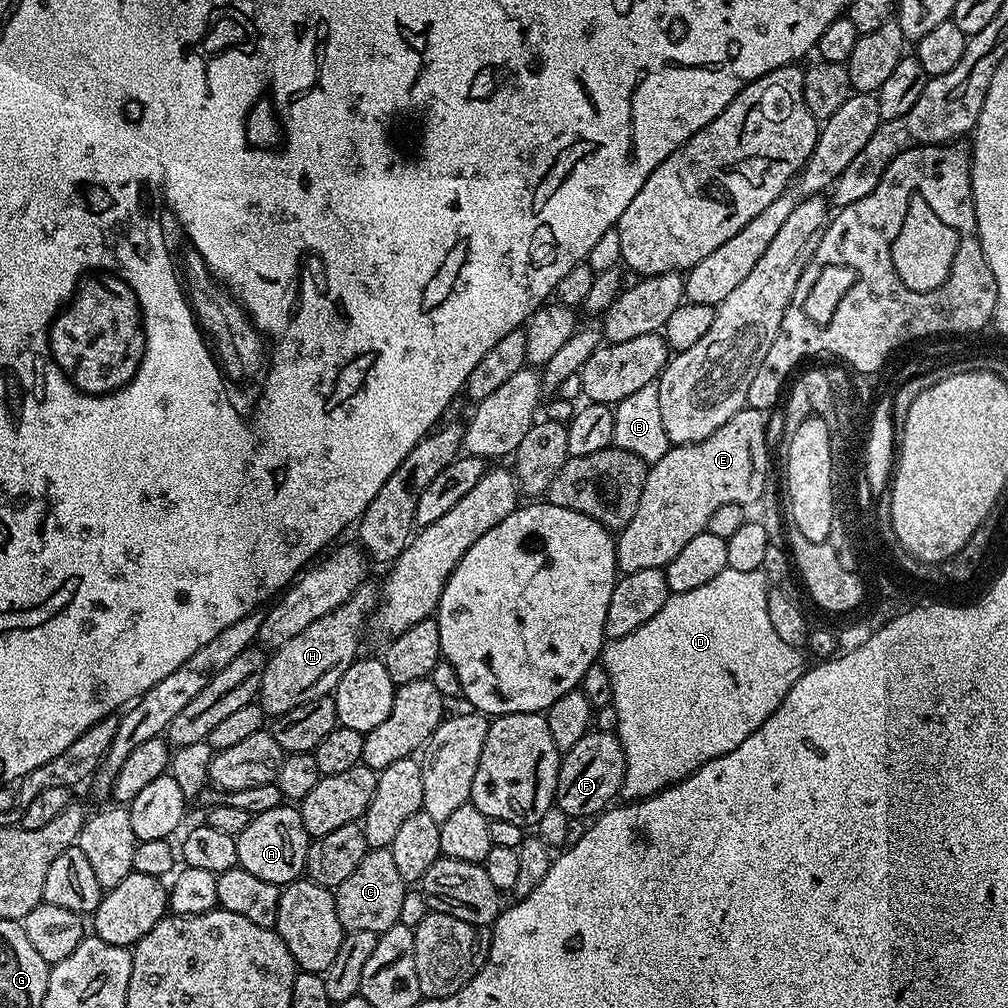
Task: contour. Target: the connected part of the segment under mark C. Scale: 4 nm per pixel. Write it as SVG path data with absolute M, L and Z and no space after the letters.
M391 848L371 849L362 862L358 862L358 870L334 889L338 922L345 933L370 930L379 934L390 930L390 926L400 923L405 891L406 882L402 874L398 874L398 866L394 866Z

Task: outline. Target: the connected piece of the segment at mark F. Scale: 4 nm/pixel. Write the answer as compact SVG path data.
M590 730L560 757L555 807L563 810L570 818L595 817L621 795L625 774L626 758L619 736L615 732Z

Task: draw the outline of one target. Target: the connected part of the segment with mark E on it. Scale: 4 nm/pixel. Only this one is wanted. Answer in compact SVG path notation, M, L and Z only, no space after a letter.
M745 406L730 418L730 422L718 426L710 438L702 438L693 444L677 444L669 447L668 452L658 462L653 463L646 474L646 482L642 486L642 498L638 498L638 510L634 510L634 518L627 528L615 537L616 567L621 573L634 570L664 569L694 538L694 534L706 531L710 522L710 514L718 510L718 506L738 504L755 505L763 494L766 476L770 473L768 466L768 419L762 410Z

